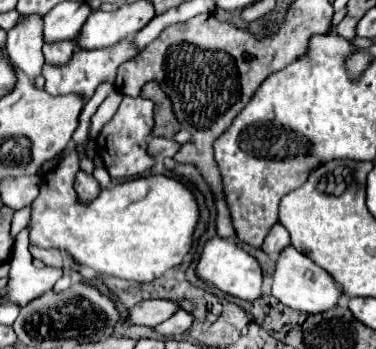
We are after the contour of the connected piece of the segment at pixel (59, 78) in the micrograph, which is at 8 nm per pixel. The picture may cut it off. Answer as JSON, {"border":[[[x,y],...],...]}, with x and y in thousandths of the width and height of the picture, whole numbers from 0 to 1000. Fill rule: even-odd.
{"border":[[[348,109],[327,115],[322,126],[301,132],[301,138],[269,138],[258,149],[199,149],[194,172],[173,189],[173,195],[141,195],[130,183],[114,189],[114,218],[120,218],[120,264],[136,275],[168,275],[168,269],[189,269],[205,264],[229,287],[237,287],[263,246],[263,235],[306,229],[306,201],[316,195],[316,183],[327,183],[332,172],[354,166],[364,155],[364,143],[348,132]]]}

